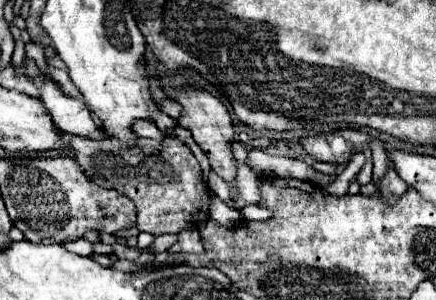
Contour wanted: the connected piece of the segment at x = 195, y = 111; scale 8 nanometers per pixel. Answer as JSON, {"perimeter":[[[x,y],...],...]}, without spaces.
{"perimeter":[[[170,85],[164,91],[166,91],[168,97],[176,99],[184,107],[184,113],[178,119],[178,125],[182,125],[182,127],[186,127],[186,129],[192,131],[194,141],[208,155],[208,161],[210,161],[214,173],[220,175],[226,183],[234,183],[236,181],[236,159],[232,155],[234,125],[232,125],[232,119],[230,119],[230,113],[228,113],[226,105],[218,97],[214,97],[212,93],[206,93],[206,91],[200,91],[200,89]]]}

